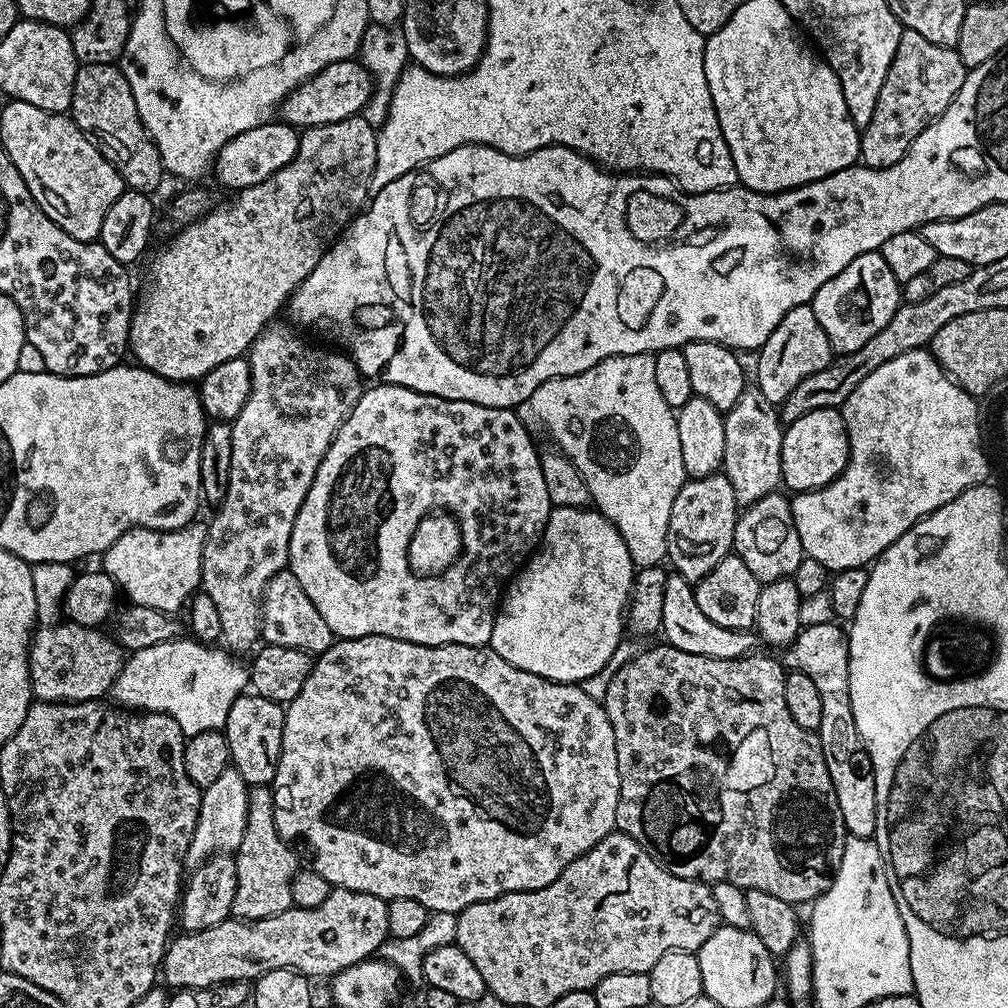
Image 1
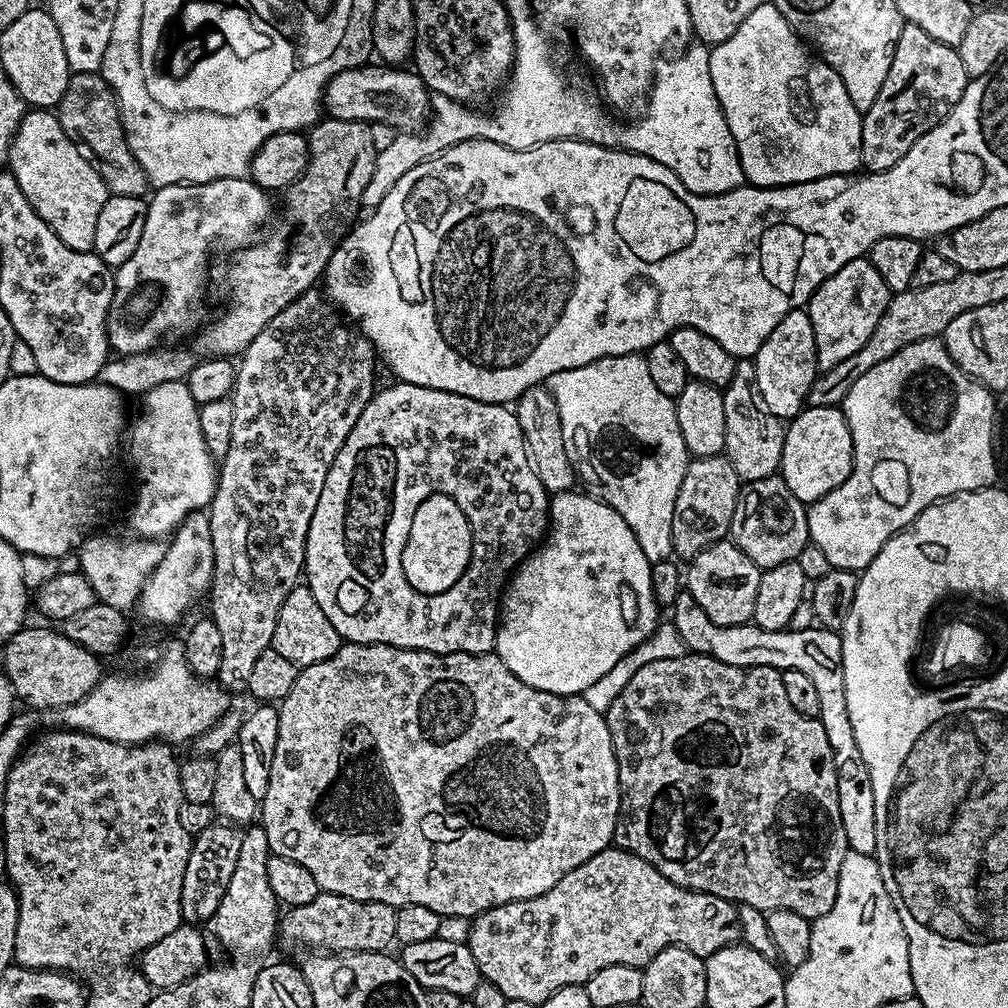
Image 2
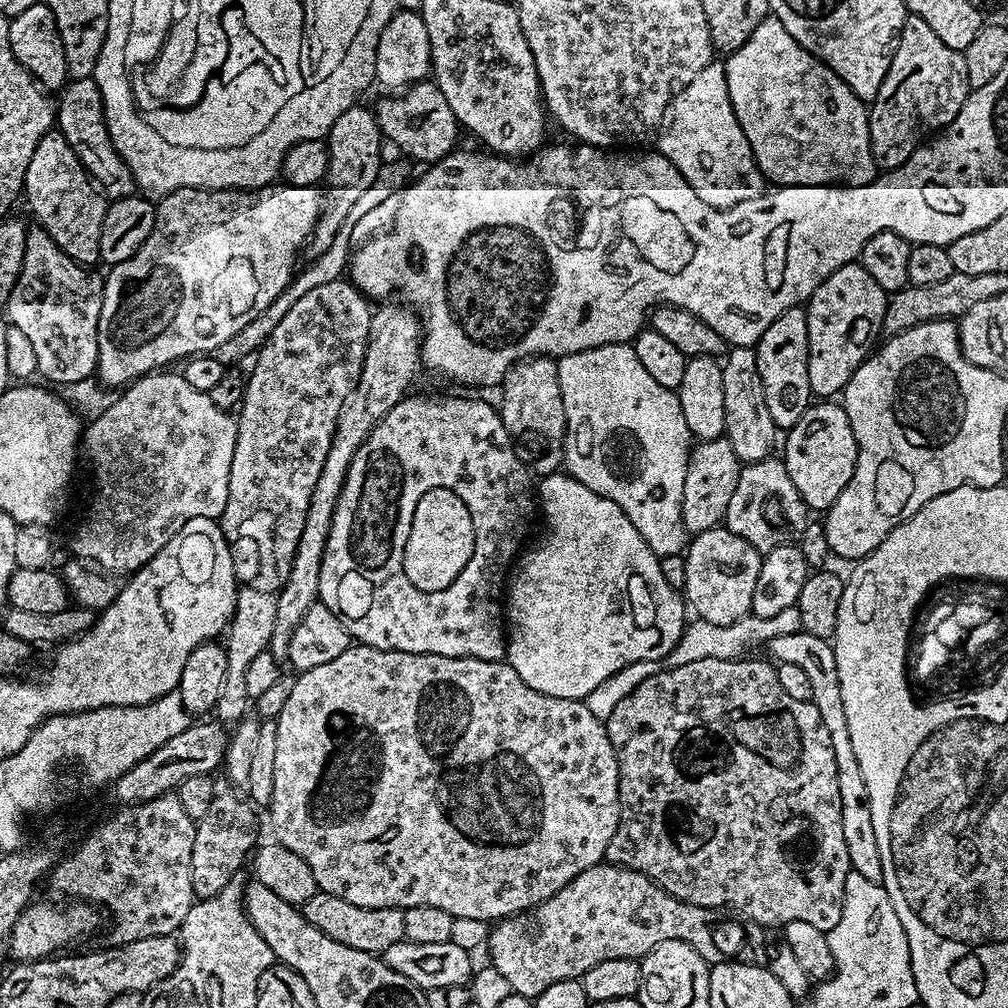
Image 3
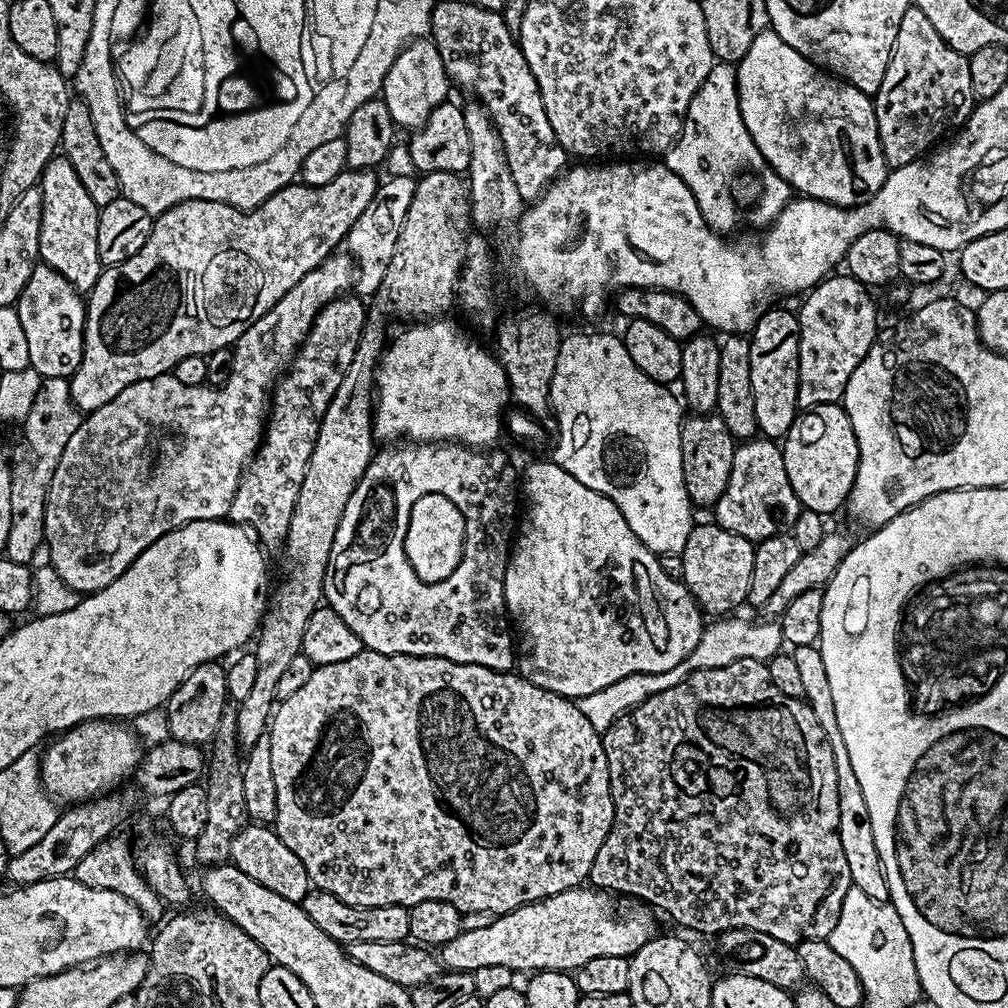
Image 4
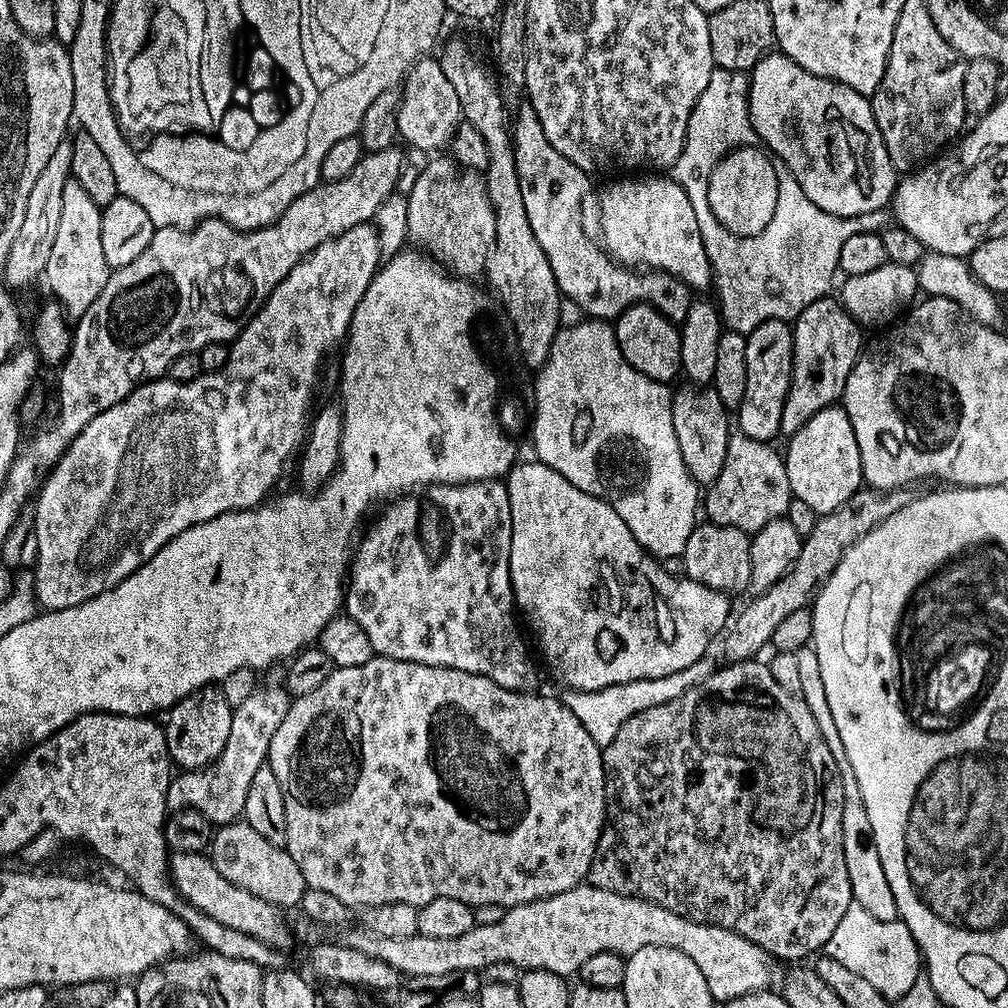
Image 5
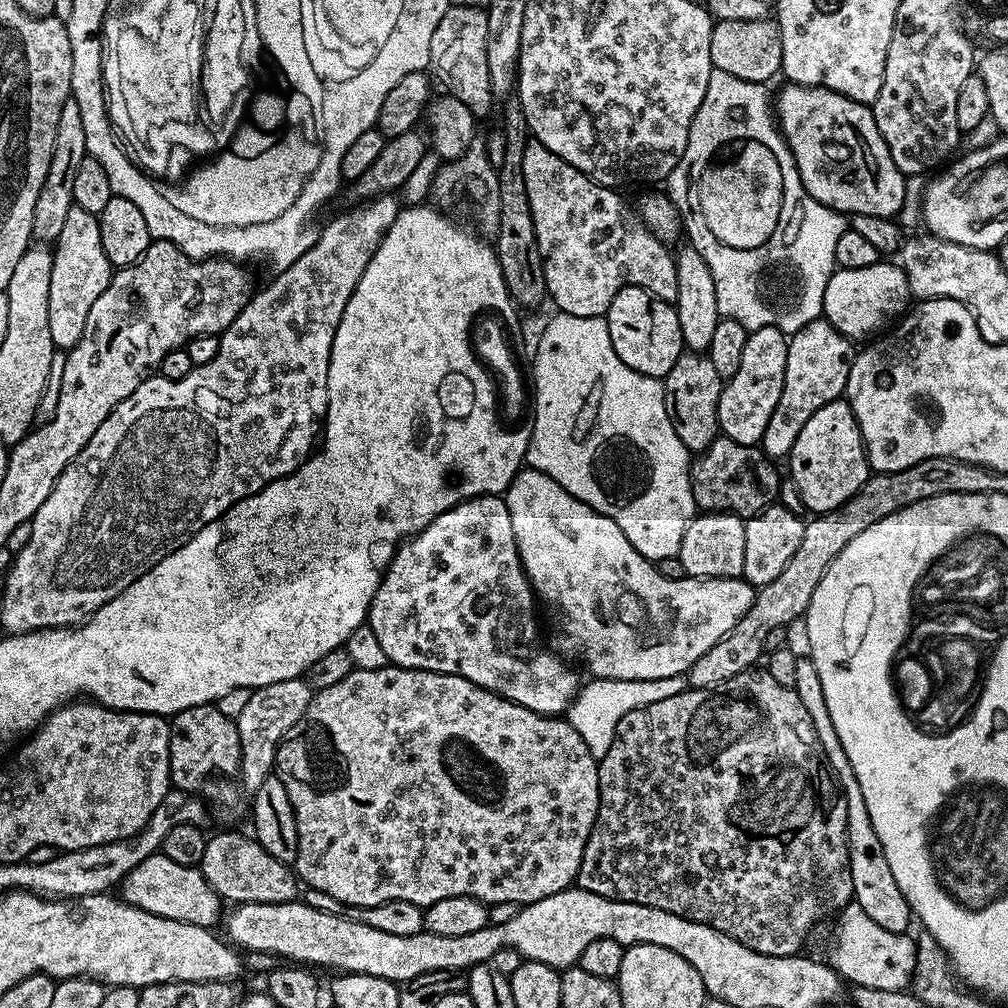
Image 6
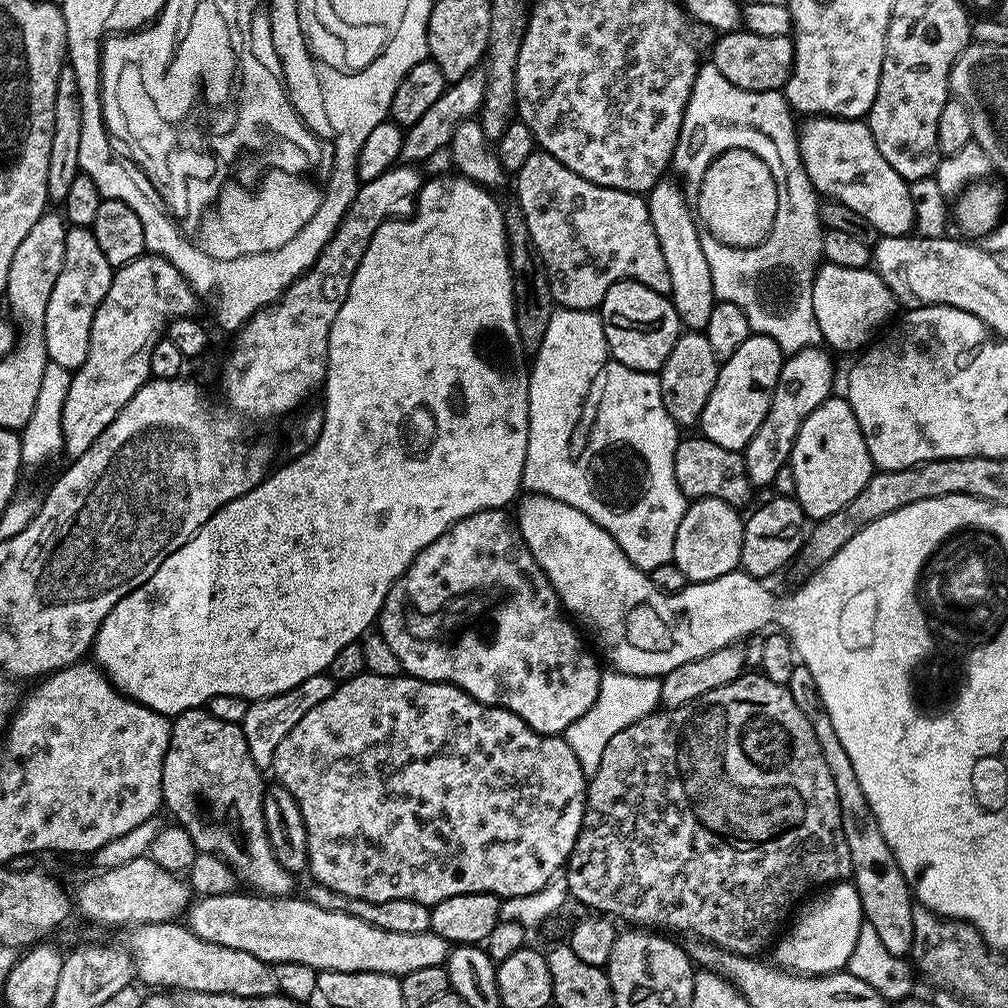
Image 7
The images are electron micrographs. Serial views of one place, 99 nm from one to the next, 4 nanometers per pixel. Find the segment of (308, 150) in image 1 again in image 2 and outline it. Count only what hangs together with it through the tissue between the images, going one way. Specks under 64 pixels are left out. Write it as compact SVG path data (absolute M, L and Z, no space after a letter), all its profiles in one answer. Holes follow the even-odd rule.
M324 118L307 133L307 138L308 165L304 173L288 185L283 193L284 209L281 210L280 217L279 212L275 217L276 225L274 220L259 239L233 255L236 257L228 268L228 309L200 332L200 344L204 347L205 357L232 358L243 353L250 342L254 342L254 338L262 334L262 326L266 326L266 322L270 322L274 314L286 310L286 306L298 299L303 292L313 291L323 277L334 250L353 227L357 219L356 212L361 211L362 190L366 190L370 174L374 174L377 154L369 125L363 120Z

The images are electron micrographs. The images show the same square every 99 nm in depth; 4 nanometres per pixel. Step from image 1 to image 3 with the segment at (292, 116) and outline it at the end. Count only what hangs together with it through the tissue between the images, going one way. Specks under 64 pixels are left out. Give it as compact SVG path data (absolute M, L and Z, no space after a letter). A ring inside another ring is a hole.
M435 82L413 84L399 94L388 94L385 97L385 100L374 104L381 137L400 147L409 161L421 160L424 166L435 164L457 147L456 135L461 135L462 129L456 122L454 110L450 110L450 102L446 102Z

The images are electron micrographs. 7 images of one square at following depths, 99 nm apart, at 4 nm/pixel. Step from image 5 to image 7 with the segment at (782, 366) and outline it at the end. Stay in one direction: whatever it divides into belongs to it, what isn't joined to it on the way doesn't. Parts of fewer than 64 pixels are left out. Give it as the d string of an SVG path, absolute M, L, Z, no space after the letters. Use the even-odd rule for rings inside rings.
M748 335L746 342L742 342L742 346L738 346L738 350L720 365L718 382L714 382L714 390L710 390L710 398L706 398L706 410L700 415L699 435L710 442L718 442L718 446L726 446L726 450L743 453L750 438L758 434L766 410L770 410L774 386L785 359L785 353L780 351L774 338Z

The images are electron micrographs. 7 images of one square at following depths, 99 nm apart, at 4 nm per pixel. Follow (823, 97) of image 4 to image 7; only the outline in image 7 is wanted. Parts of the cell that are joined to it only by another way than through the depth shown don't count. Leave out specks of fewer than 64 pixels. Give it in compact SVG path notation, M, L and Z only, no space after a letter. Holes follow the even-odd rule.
M814 116L803 121L798 128L800 141L800 157L804 163L806 174L813 188L821 197L836 200L839 204L850 206L866 218L877 230L880 236L907 236L916 227L914 203L911 201L909 181L904 180L882 158L878 151L878 142L874 142L874 134L870 134L867 123L863 119L843 120L837 116Z

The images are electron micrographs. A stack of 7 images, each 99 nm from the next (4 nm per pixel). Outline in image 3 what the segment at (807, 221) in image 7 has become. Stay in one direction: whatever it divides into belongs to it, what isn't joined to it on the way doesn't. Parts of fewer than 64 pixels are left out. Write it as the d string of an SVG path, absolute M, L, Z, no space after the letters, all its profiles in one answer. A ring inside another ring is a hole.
M713 62L706 65L702 74L694 78L694 82L680 89L670 105L670 112L680 120L667 125L667 151L684 152L688 148L692 156L673 155L672 165L682 178L686 178L686 182L692 187L694 194L702 198L702 202L706 202L711 208L729 208L738 202L764 195L766 177L756 165L750 142L734 114L723 63Z

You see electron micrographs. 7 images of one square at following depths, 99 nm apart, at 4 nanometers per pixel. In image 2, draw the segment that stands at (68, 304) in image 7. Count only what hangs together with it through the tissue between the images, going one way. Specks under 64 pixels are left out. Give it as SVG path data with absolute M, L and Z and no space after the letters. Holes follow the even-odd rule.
M25 111L20 129L12 137L10 171L18 182L22 194L26 194L26 198L34 206L34 210L54 230L54 234L58 234L58 238L62 238L62 242L70 246L70 250L93 251L94 229L98 227L98 214L102 214L102 206L110 195L108 183L104 180L99 167L82 151L81 145L68 136L66 130L62 130L55 111Z

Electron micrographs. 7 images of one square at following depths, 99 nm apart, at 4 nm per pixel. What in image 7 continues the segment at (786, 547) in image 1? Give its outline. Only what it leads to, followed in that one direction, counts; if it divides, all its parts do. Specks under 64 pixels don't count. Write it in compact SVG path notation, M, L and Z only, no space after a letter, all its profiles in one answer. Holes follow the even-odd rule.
M693 434L689 440L688 437L681 439L676 445L674 478L678 478L678 486L689 501L718 498L740 510L754 493L743 455L734 450L726 450L726 446L718 446L718 442L710 442L699 434Z

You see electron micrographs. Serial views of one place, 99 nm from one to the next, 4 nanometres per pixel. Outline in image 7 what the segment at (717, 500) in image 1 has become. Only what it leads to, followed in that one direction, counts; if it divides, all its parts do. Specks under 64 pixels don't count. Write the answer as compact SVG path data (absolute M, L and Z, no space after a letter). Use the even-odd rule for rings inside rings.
M700 330L681 331L674 342L674 350L670 350L670 358L659 370L662 386L662 402L681 428L699 425L702 410L706 410L706 398L710 398L710 390L714 390L714 382L718 382L722 361L714 354L714 346L710 346L707 336Z

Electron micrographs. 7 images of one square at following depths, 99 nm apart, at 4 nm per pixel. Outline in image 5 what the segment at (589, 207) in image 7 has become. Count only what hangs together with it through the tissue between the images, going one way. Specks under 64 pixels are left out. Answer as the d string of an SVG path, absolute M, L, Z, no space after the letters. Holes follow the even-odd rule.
M532 107L515 109L510 131L526 218L530 218L530 230L534 230L538 246L542 246L550 262L561 297L565 301L573 300L585 317L605 322L615 321L631 304L648 304L657 308L671 324L683 324L686 314L690 314L693 289L668 272L633 270L613 260L597 241L596 245L588 237L584 229L584 199L592 188L589 173L550 146L546 130L542 130L542 122L538 122L538 114L534 114Z

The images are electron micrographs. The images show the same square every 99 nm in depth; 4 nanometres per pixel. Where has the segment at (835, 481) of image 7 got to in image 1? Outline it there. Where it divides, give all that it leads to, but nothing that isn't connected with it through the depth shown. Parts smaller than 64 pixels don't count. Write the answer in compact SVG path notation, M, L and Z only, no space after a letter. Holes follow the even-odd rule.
M840 408L810 410L784 428L782 438L782 484L793 493L809 492L840 477L848 464L848 431Z

